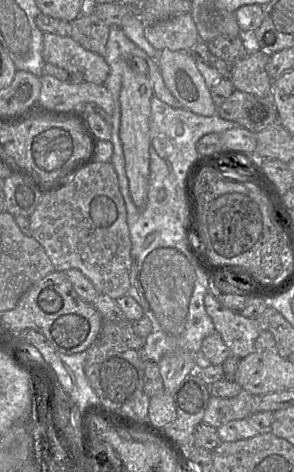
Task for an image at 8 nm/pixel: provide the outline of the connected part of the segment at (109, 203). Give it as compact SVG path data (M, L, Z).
M95 161L59 190L43 195L29 222L32 237L42 245L55 270L79 270L99 293L114 300L127 295L131 241L125 202L111 162Z

